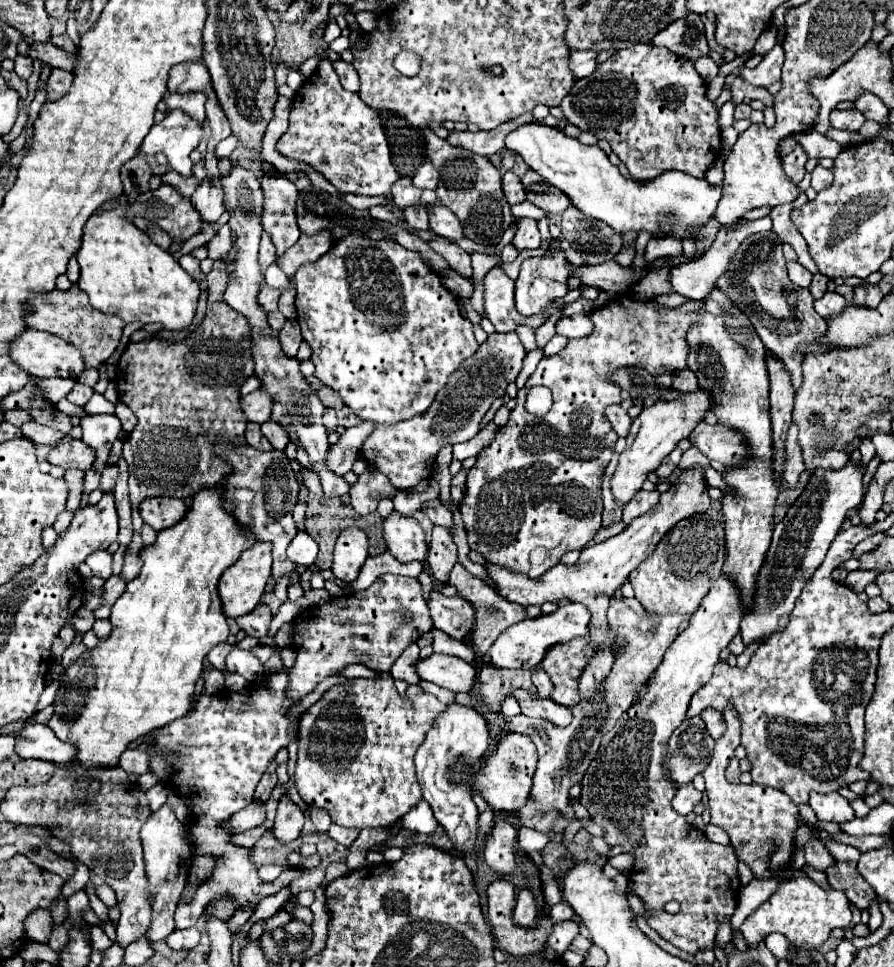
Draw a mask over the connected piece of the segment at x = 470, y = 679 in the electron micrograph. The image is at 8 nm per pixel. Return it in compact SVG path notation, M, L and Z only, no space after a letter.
M432 654L428 658L418 660L414 668L422 680L434 682L452 692L470 692L476 680L474 666L450 654Z

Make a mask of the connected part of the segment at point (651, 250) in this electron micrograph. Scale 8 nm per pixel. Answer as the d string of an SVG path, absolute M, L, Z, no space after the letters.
M676 236L670 238L652 238L646 246L646 262L660 256L678 256L682 254L682 244Z

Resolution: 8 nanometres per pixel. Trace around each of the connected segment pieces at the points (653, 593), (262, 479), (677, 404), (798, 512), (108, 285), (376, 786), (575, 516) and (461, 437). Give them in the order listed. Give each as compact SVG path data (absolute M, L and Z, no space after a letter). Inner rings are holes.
M696 514L680 520L664 534L652 556L648 556L630 574L636 598L648 614L684 614L692 616L712 582L720 576L724 562L724 526L708 514Z
M252 446L244 448L224 448L228 456L228 462L234 466L234 472L226 480L224 496L226 496L226 510L234 514L234 518L254 530L258 540L272 542L272 576L276 582L280 582L284 576L288 578L290 584L300 582L300 574L296 572L296 564L288 560L286 548L290 540L296 536L298 528L292 520L292 510L296 504L296 494L298 494L298 474L292 470L292 462L286 458L284 452L280 450L270 450L270 452L260 452Z
M698 390L686 394L686 398L678 398L672 402L658 400L654 406L644 408L640 416L634 418L626 436L626 450L620 454L616 474L612 476L612 492L620 504L626 504L642 488L646 476L660 466L662 458L666 458L682 438L688 438L692 428L696 428L696 424L710 410L710 404L712 402L708 398L708 392Z
M850 458L844 468L816 468L800 498L790 506L784 520L774 528L772 544L760 570L760 596L756 596L756 612L752 616L744 616L740 624L740 634L746 644L756 638L770 636L778 630L786 628L788 616L794 608L800 590L804 588L808 576L822 564L832 540L836 538L846 512L856 508L864 498L864 464L854 464Z
M120 196L120 208L94 212L84 226L78 252L78 286L88 294L90 304L104 314L114 314L124 322L160 324L170 332L192 324L200 288L196 280L178 264L178 260L156 246L142 230L126 220L127 196Z
M378 672L378 678L374 678L374 680L370 680L370 678L344 680L336 686L332 686L328 692L324 692L324 696L302 714L300 724L298 724L300 748L298 748L298 762L296 762L296 788L298 788L298 794L302 796L302 800L306 804L316 804L320 808L330 810L332 822L346 826L346 828L362 830L366 826L392 826L398 818L402 818L420 800L420 784L416 784L416 774L414 774L414 754L420 748L420 744L424 742L424 736L426 736L428 728L432 726L432 720L440 714L440 710L444 710L444 704L438 702L432 694L426 694L420 686L408 686L408 700L410 702L404 702L402 696L398 694L390 672Z
M622 294L612 298L604 308L592 310L588 318L594 324L594 330L588 336L570 340L562 352L540 360L536 372L518 392L518 404L510 412L508 424L496 432L492 444L478 454L478 462L468 470L466 492L460 502L470 548L480 552L488 564L498 564L532 580L544 576L544 572L556 566L568 550L584 550L600 530L602 478L618 440L616 430L604 416L608 404L620 402L620 386L612 380L614 372L638 366L652 376L660 376L688 368L690 346L686 342L686 332L692 324L700 322L702 314L700 310L680 312L680 308L660 308L654 300L636 300ZM534 386L548 386L554 396L552 410L542 418L524 408L526 394Z
M492 334L492 344L480 344L476 356L470 356L460 364L460 372L448 380L448 384L436 394L432 406L426 414L414 416L412 420L402 420L396 424L380 424L374 432L366 438L360 448L360 456L376 466L382 474L388 476L394 488L410 488L416 486L420 480L432 474L434 458L444 444L458 444L470 440L480 426L480 420L488 412L494 398L506 394L508 382L514 382L526 350L518 340L518 334Z

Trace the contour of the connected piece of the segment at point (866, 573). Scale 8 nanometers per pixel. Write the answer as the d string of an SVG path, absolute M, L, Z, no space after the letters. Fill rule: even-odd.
M856 570L856 572L848 572L848 578L846 578L846 586L854 592L862 592L866 588L866 584L870 584L874 580L874 570Z

